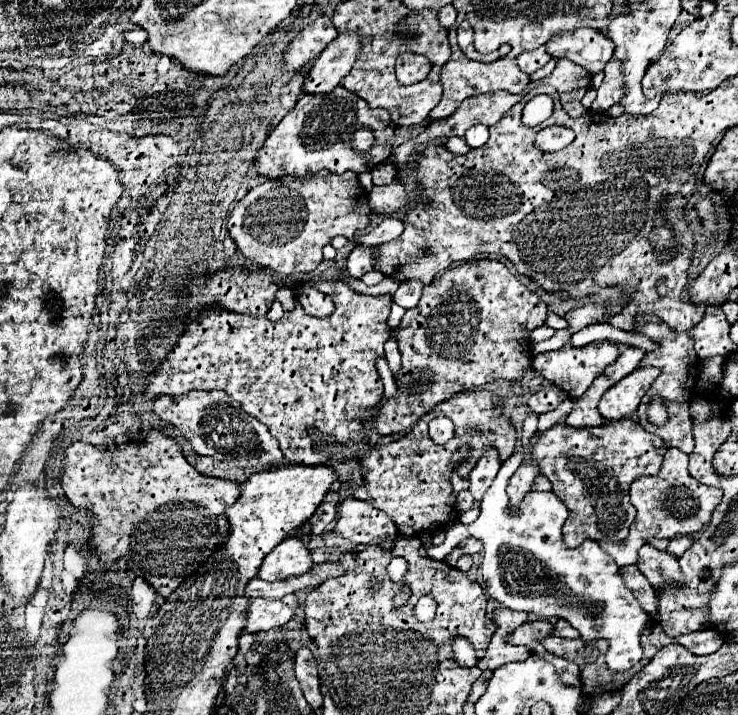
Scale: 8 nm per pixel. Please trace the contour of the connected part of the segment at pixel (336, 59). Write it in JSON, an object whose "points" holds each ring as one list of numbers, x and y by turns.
{"points":[[339,34,339,38,321,52,321,56,311,66,303,92,305,94,327,94,335,86,341,84,341,80,351,72,351,66,355,64,355,58,361,52,359,36,353,34]]}

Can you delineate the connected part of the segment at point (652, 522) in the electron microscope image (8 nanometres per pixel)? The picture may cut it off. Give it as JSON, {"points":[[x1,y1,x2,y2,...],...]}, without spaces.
{"points":[[669,448,667,456,663,460,661,472,653,478,637,478,631,484,631,502,637,508,635,522,631,524,629,536,621,542,599,541,619,566,631,566,637,564,637,552,641,544,645,544,649,538,673,538,673,536,687,536,687,534,697,534,709,520,717,504,721,502,721,490,705,486,697,482,689,470,687,470,687,454]]}

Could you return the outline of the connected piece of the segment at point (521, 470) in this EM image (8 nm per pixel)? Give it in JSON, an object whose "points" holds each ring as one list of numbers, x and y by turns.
{"points":[[533,462,521,464,517,468,517,472,509,478,507,484,507,494,509,494,509,510,515,512,521,504,521,500,531,492,531,486,535,482,535,478,539,476,539,468]]}

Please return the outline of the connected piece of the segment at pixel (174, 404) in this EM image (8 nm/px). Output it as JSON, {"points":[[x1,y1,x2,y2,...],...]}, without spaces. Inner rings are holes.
{"points":[[191,390,181,396,159,396,153,404,153,412,161,420,173,424,193,444,197,454,205,454,221,462,249,468,257,466,259,462,267,462,269,468,285,462,279,444,277,440,273,440,269,430,259,420,249,416,241,408,241,404,237,404,223,390]]}

